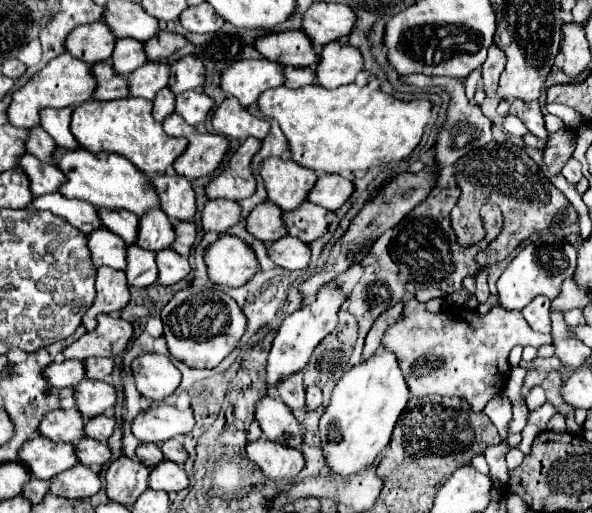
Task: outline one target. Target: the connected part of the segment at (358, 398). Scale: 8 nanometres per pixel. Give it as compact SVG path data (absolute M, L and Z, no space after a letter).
M378 349L368 361L352 367L336 383L332 399L320 419L320 447L330 473L342 477L354 475L368 465L378 465L390 443L398 415L408 403L408 387L400 373L396 357L386 349Z

